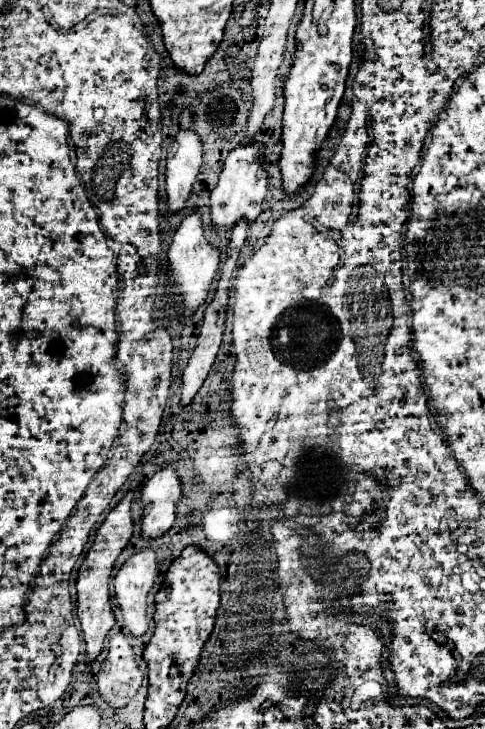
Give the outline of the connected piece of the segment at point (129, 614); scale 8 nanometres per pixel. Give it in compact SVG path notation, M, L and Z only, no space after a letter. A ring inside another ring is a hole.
M144 547L130 555L114 577L114 591L118 597L118 605L122 609L124 623L128 631L136 637L144 635L148 629L146 597L154 585L156 573L156 553L152 551L152 547Z

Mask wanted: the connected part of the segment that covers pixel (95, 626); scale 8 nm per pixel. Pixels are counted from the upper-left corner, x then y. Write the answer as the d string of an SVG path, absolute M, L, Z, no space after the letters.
M126 491L126 495L122 497L122 501L108 513L106 521L100 525L100 529L96 531L94 543L82 563L82 569L78 571L78 579L76 579L76 587L78 587L78 599L76 599L76 611L78 611L78 619L82 623L82 631L84 631L84 641L86 641L86 661L94 661L98 657L98 653L102 651L104 639L108 635L108 631L114 627L114 609L110 603L110 595L108 595L108 579L114 567L116 557L120 555L120 551L128 545L132 531L134 531L134 521L132 521L132 501L134 501L134 491Z

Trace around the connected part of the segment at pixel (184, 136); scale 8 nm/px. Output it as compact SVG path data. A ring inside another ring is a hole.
M190 129L178 131L172 139L172 151L166 159L166 193L172 211L184 207L202 165L202 151L200 137Z

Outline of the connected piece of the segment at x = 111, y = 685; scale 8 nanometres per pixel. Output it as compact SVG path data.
M112 635L108 641L108 655L98 673L100 695L104 695L110 707L124 707L142 685L142 679L142 667L126 635Z

